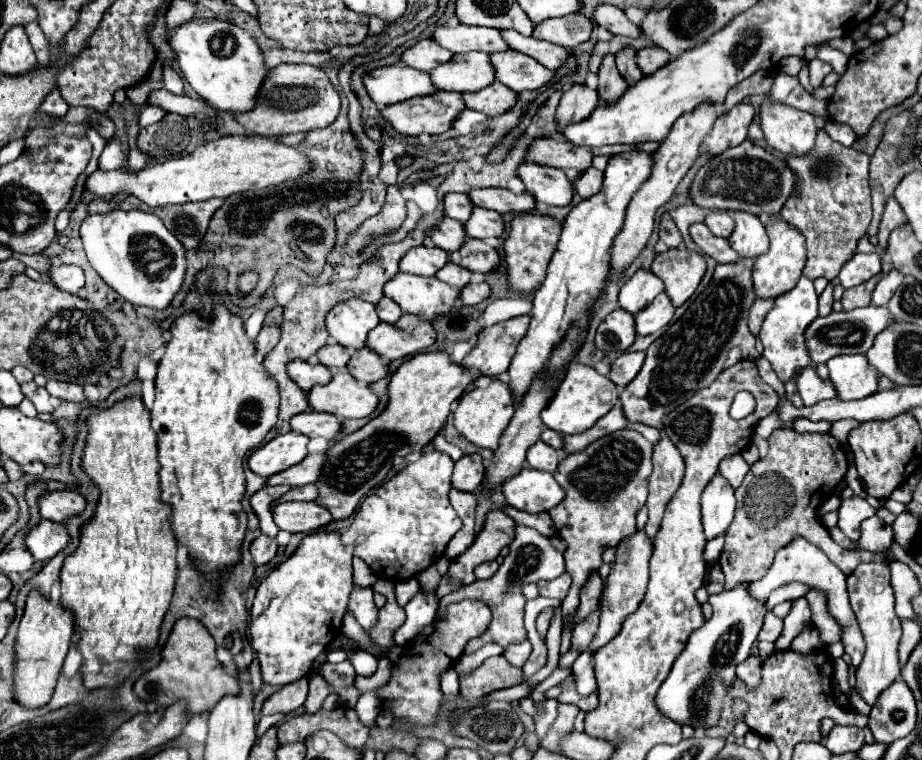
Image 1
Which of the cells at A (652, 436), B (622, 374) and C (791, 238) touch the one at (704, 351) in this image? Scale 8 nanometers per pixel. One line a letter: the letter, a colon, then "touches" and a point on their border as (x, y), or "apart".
A: touches (645, 424)
B: touches (637, 372)
C: touches (752, 281)

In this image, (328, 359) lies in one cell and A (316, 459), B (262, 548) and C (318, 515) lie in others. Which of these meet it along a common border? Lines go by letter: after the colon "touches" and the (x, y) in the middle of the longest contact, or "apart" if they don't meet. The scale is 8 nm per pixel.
A: apart
B: apart
C: apart

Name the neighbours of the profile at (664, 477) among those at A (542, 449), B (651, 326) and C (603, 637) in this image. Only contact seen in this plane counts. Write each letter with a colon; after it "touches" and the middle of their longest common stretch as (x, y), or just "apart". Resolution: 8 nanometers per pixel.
A: apart
B: apart
C: touches (647, 536)

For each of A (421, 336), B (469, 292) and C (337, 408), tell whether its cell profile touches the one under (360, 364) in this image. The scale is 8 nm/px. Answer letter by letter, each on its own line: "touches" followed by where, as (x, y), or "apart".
A: touches (377, 353)
B: apart
C: touches (355, 378)

